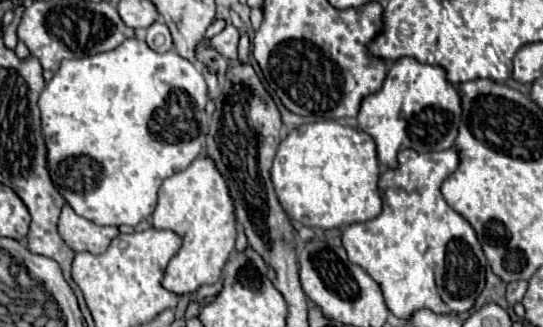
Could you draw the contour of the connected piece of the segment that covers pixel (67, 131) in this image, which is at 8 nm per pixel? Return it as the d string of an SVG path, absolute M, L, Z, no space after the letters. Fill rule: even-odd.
M126 39L120 47L106 51L106 53L98 53L92 57L82 57L82 59L66 59L62 61L58 73L52 77L52 81L46 83L44 91L40 93L38 99L38 109L40 109L40 119L42 119L42 137L46 141L46 149L48 149L48 173L50 179L54 181L54 187L58 189L58 193L64 195L66 203L82 217L94 221L96 225L138 225L142 219L150 217L154 207L156 207L156 199L158 199L158 189L162 185L162 181L166 177L172 177L178 171L184 171L200 153L206 141L206 127L208 127L208 115L204 111L206 103L209 100L208 87L206 81L202 77L202 73L198 71L196 65L192 65L190 61L178 57L178 55L166 55L160 57L156 51L152 51L144 41L138 39ZM160 77L168 77L172 79L170 83L160 83Z

